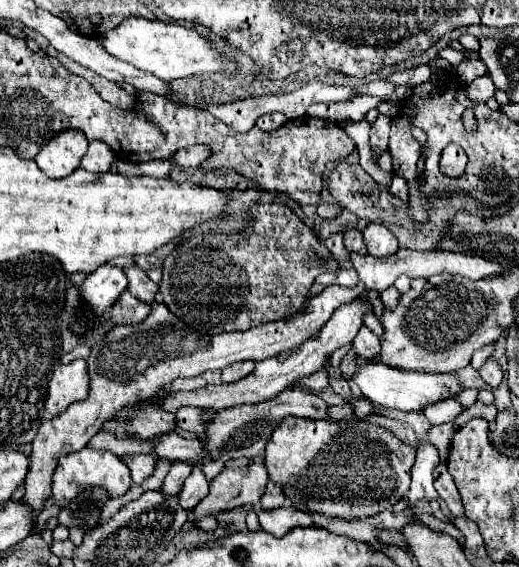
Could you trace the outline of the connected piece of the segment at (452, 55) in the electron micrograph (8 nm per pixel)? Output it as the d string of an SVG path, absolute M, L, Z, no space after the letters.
M447 47L439 51L438 58L448 61L453 67L455 67L459 64L459 60L464 60L464 55L460 51Z

